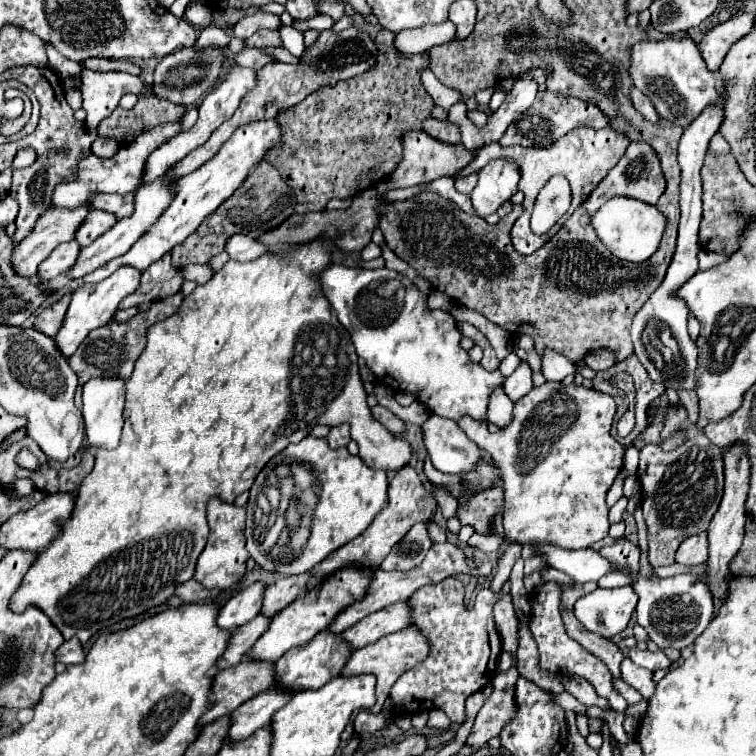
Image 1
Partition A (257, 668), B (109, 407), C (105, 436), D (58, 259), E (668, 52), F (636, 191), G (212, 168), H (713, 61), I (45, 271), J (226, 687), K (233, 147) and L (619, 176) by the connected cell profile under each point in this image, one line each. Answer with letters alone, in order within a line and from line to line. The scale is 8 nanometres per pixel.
A J
B C
D I
E
F L
G K
H

